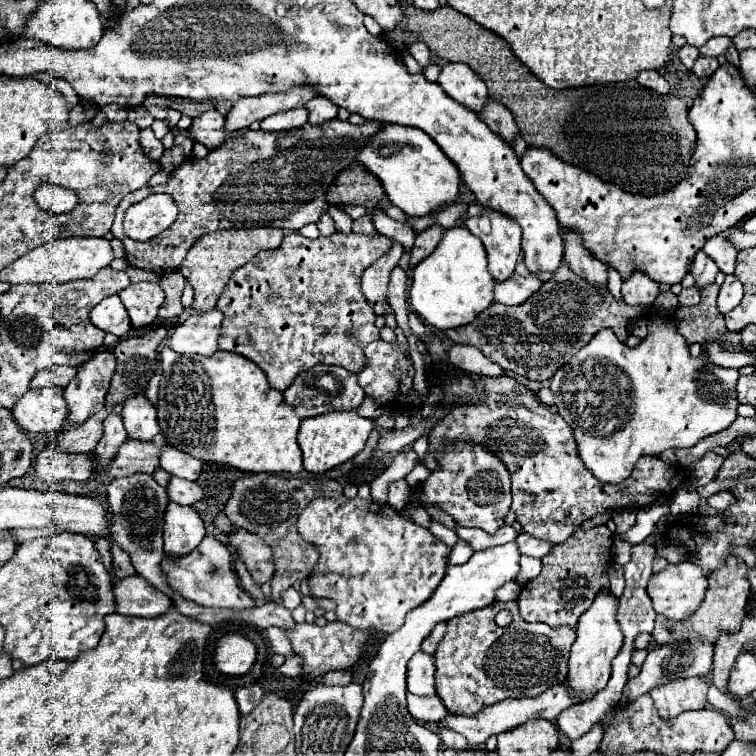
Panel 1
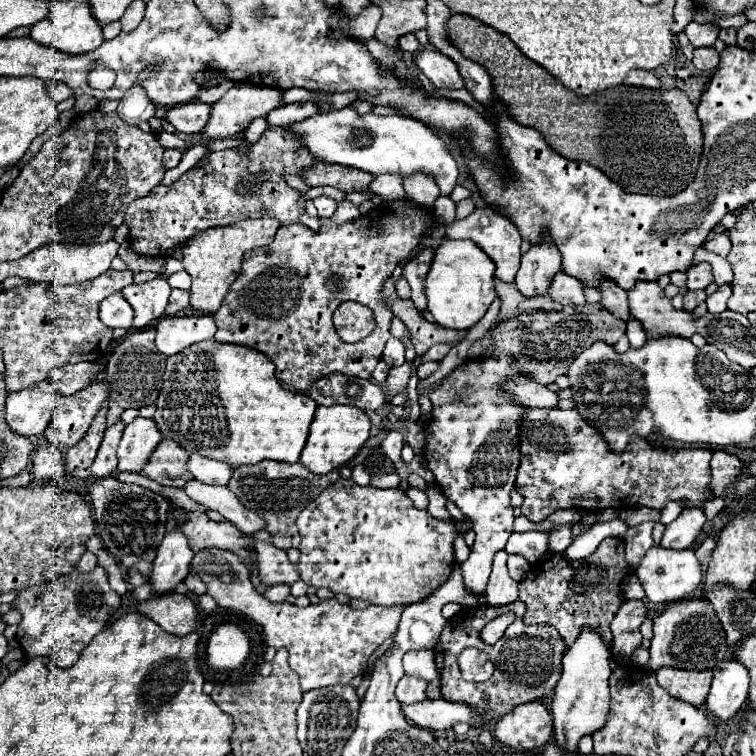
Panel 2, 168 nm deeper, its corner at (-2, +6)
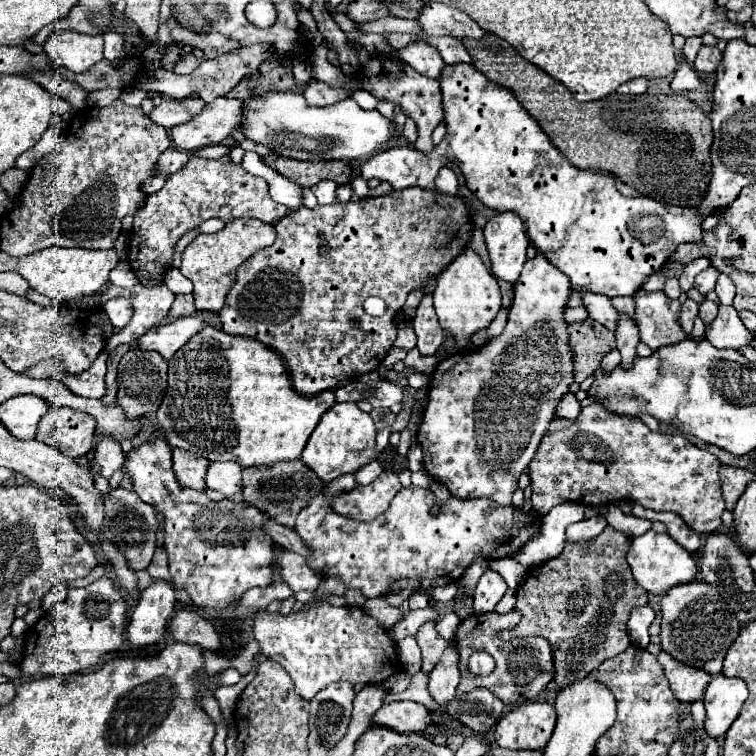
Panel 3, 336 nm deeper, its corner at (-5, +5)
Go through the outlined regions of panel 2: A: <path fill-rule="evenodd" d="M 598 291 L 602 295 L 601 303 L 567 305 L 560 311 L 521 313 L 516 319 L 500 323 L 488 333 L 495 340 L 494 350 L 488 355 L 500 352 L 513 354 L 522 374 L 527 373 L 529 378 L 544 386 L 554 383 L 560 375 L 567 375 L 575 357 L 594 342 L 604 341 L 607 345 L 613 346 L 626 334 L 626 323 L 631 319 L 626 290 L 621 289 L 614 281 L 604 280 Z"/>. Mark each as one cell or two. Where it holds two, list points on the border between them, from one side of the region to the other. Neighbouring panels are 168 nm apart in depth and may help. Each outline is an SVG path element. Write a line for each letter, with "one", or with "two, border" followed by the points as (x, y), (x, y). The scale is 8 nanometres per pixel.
A: two, border (601, 303), (613, 314), (625, 324)

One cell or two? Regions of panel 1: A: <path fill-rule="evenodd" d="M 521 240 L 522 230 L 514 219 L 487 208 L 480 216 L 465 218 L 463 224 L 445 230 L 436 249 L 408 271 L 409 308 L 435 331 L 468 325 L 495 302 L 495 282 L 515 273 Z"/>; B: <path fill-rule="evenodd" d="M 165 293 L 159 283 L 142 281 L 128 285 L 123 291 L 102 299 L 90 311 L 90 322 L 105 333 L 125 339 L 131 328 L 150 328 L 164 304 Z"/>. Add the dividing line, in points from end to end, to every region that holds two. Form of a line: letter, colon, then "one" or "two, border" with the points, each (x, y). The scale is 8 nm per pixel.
A: two, border (463, 223), (483, 244), (486, 254), (487, 271), (495, 281)
B: two, border (117, 294), (129, 317), (131, 327)

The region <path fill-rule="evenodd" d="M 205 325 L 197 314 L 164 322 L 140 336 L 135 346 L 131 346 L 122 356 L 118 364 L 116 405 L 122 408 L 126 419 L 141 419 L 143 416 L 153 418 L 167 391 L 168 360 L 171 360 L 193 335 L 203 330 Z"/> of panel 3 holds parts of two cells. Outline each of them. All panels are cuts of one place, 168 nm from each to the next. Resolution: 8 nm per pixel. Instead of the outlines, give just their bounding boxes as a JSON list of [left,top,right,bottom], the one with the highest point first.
[[135,314,205,361],[116,346,168,419]]

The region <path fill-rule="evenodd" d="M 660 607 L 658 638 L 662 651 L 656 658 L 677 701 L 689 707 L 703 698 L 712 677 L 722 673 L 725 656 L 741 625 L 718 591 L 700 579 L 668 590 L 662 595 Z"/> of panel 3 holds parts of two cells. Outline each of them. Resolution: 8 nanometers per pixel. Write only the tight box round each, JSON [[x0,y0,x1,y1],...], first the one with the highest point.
[[658,579,741,677],[656,651,712,707]]

